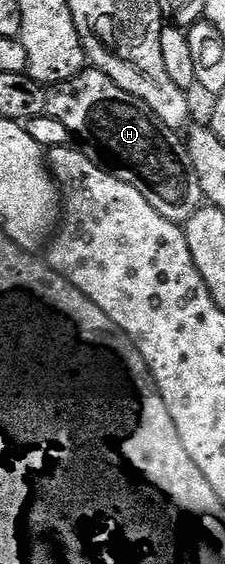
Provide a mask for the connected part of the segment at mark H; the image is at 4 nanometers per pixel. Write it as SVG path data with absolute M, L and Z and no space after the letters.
M86 69L50 90L48 96L45 114L55 117L55 121L63 121L92 163L98 163L107 173L119 177L119 181L127 181L127 185L139 189L163 217L184 225L203 206L199 177L186 140L163 125L139 97L131 97L131 93L119 89L107 73Z

